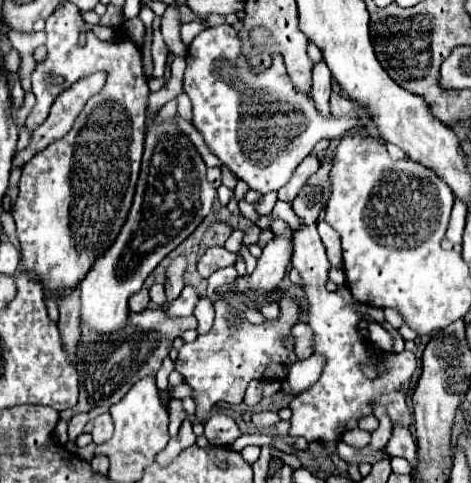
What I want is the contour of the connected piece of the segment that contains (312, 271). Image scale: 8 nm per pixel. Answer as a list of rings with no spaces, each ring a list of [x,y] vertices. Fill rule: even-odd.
[[[324,158],[318,172],[312,174],[312,178],[300,190],[300,194],[292,200],[292,210],[302,222],[300,230],[294,232],[292,266],[304,278],[302,290],[304,290],[304,302],[308,306],[308,324],[314,330],[316,354],[328,358],[320,380],[290,402],[290,410],[292,410],[290,434],[304,436],[308,442],[318,438],[324,438],[328,442],[336,440],[336,436],[340,436],[344,430],[356,428],[358,418],[372,414],[374,406],[384,406],[392,422],[400,422],[402,426],[408,428],[412,426],[412,414],[406,406],[406,388],[416,370],[416,356],[408,350],[400,354],[392,354],[388,358],[388,372],[384,374],[378,372],[376,380],[368,380],[362,372],[362,364],[372,362],[374,366],[378,366],[378,360],[382,356],[370,350],[368,344],[364,344],[358,334],[358,322],[362,320],[362,314],[354,306],[354,298],[350,290],[346,286],[340,286],[338,292],[326,290],[330,262],[326,258],[324,244],[316,232],[316,220],[320,210],[324,210],[330,198],[330,168],[332,168],[332,160]]]

